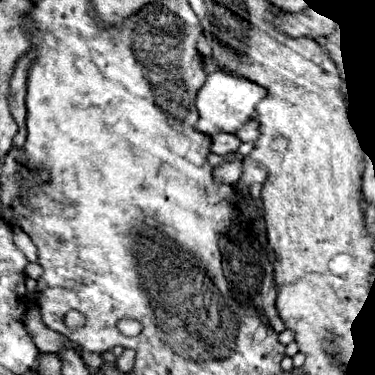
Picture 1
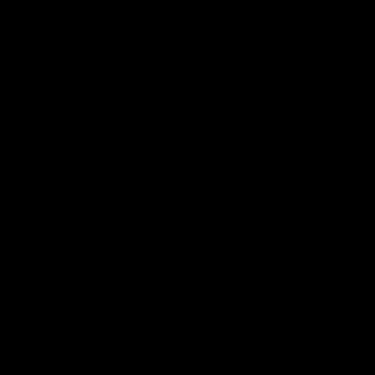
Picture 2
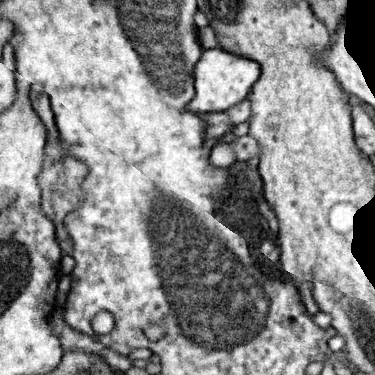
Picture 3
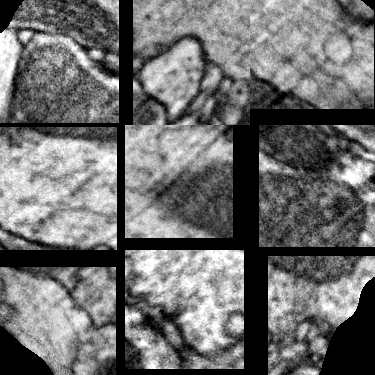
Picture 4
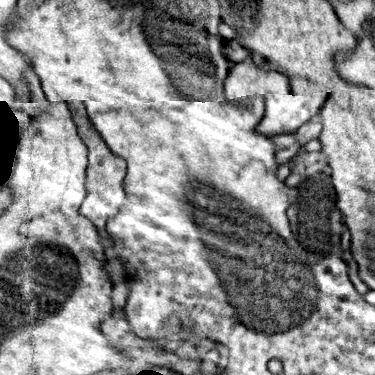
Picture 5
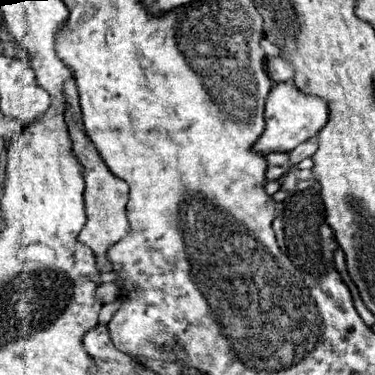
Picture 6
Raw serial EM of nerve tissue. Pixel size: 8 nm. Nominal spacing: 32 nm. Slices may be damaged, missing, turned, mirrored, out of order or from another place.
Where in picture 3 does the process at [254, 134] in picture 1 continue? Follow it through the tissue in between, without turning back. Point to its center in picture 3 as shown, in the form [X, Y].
[240, 114]

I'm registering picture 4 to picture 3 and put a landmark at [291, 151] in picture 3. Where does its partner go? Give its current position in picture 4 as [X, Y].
[265, 41]

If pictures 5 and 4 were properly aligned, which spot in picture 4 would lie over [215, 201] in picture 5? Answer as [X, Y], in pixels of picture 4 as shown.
[174, 190]

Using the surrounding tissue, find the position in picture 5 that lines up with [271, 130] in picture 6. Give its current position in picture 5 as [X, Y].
[271, 110]

